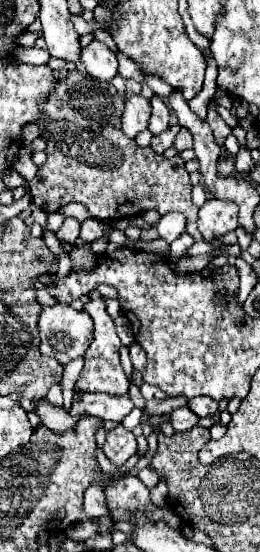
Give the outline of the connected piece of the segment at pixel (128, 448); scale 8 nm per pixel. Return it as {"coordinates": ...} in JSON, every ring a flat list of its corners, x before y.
{"coordinates":[[118,425,106,433,106,443,102,451,116,467,120,467,136,453,136,437,132,431]]}

